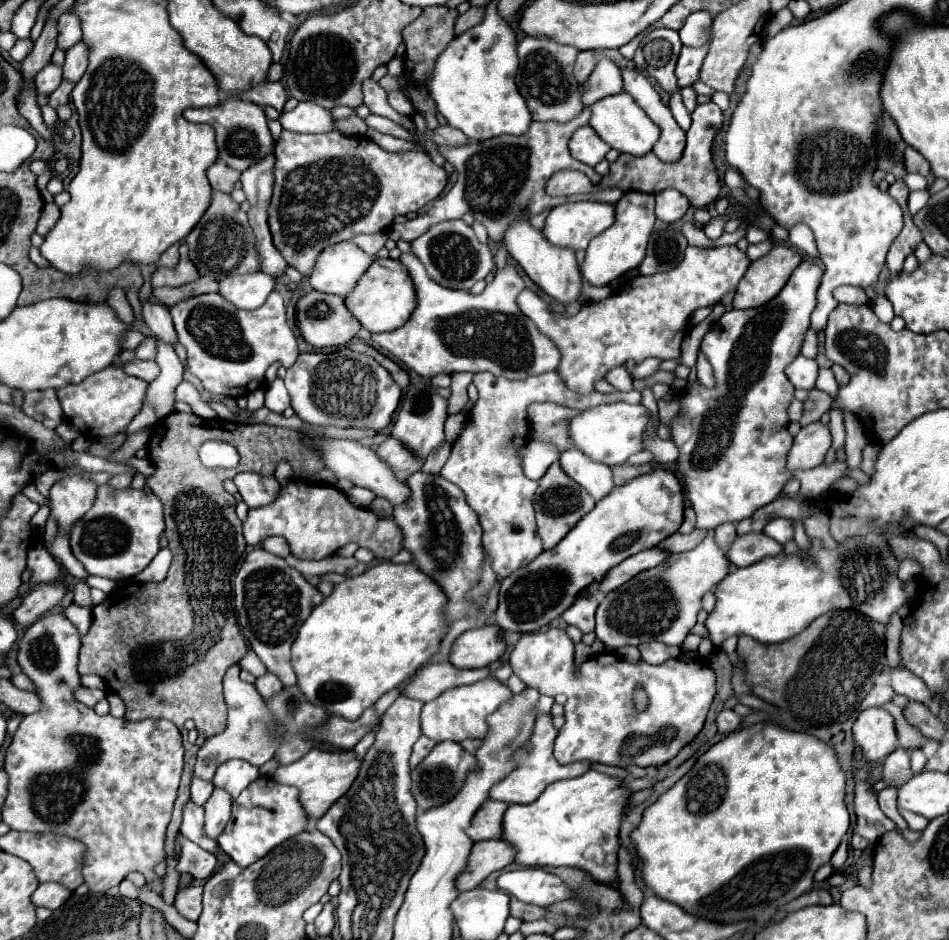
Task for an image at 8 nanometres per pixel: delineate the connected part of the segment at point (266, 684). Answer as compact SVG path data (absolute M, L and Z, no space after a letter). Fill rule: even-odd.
M268 672L266 676L262 676L262 678L256 680L256 688L258 688L258 692L262 694L264 700L270 700L272 696L276 696L282 690L282 682L274 674Z

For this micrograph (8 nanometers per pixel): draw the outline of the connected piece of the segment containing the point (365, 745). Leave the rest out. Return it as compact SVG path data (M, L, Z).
M374 728L372 732L368 732L368 734L366 734L366 736L364 736L364 738L362 738L358 744L356 744L356 748L354 748L356 756L364 756L364 754L366 754L366 750L368 750L368 748L374 744L374 736L376 736L376 730L378 730L378 728Z

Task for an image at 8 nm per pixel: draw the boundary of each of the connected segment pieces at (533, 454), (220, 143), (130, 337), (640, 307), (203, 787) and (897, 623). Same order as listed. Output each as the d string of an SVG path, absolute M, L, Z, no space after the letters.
M530 440L522 450L522 468L526 472L526 476L530 476L532 480L540 480L546 470L560 458L558 448L550 448L550 444L542 442L542 440Z
M226 98L218 106L212 108L188 108L184 110L184 118L190 122L206 122L216 132L216 146L220 160L224 160L228 166L236 170L246 170L250 164L258 162L262 156L272 152L274 140L268 130L268 118L258 104L250 104L248 100L238 98Z
M128 330L124 332L124 338L122 338L122 348L128 348L128 350L136 350L136 346L144 340L144 336L138 332L138 330Z
M690 246L678 268L654 276L633 278L627 282L626 288L606 300L584 304L582 310L570 318L554 312L548 302L528 288L520 292L518 306L562 352L558 374L566 386L578 394L590 394L594 392L594 382L602 380L610 368L630 360L638 364L650 356L664 360L680 356L678 332L682 342L690 314L698 308L716 304L726 292L736 290L748 266L750 260L738 250L738 246Z
M202 778L192 780L192 800L196 804L204 804L210 798L212 790L214 790L214 786L210 780L202 780Z
M894 616L886 626L886 660L890 668L902 666L900 660L900 634L902 634L902 618Z

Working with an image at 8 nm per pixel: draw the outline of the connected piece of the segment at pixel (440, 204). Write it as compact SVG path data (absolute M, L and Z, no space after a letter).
M584 108L582 114L572 118L566 124L558 122L532 122L526 134L520 136L496 136L486 142L470 142L466 146L456 148L444 148L440 146L440 154L456 168L458 180L454 188L438 198L434 206L428 210L428 214L434 214L436 220L444 220L444 216L450 220L450 208L466 208L474 214L476 220L480 220L488 236L494 240L500 240L514 220L516 214L520 214L520 206L526 206L526 212L538 214L544 208L564 204L568 198L552 198L546 194L544 186L548 178L560 170L578 170L584 172L592 184L600 184L602 176L588 164L578 162L572 158L568 150L568 140L580 126L586 126L590 120L590 108Z

